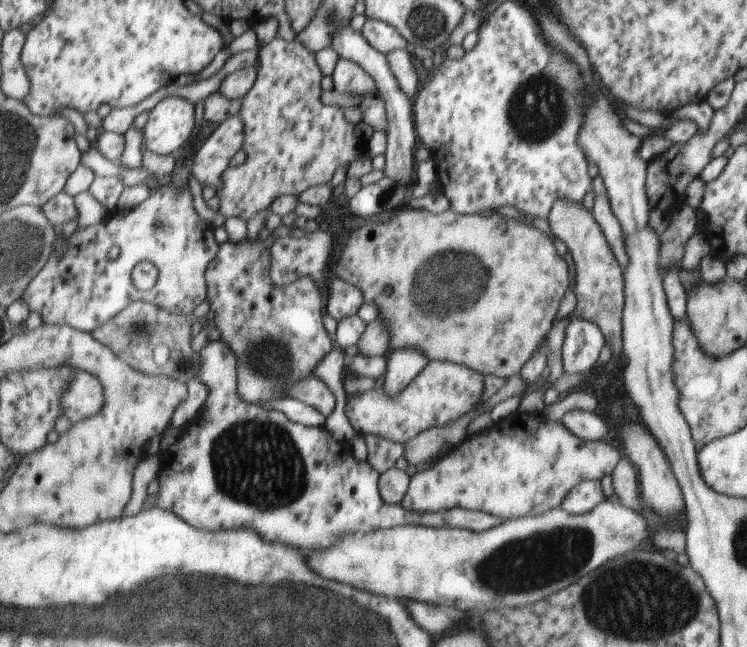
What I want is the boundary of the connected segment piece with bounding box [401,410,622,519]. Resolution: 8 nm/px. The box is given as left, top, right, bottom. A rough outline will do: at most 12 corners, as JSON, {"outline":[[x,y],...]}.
{"outline":[[516,410],[421,467],[401,504],[511,519],[602,480],[618,447]]}

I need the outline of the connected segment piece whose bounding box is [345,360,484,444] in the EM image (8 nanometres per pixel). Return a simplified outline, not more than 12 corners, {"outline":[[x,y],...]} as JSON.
{"outline":[[431,360],[400,394],[346,399],[358,434],[405,444],[481,401],[483,374]]}

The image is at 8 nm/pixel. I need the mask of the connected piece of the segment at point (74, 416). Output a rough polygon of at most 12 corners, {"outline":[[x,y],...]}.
{"outline":[[76,370],[66,392],[72,424],[106,408],[106,388],[98,376]]}

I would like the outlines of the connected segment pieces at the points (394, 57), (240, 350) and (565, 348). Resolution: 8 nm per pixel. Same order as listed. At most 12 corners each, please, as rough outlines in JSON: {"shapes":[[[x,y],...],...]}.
{"shapes":[[[410,49],[387,52],[400,92],[414,102],[421,83]],[[227,241],[207,279],[238,390],[266,406],[334,348],[312,278]],[[572,318],[562,344],[564,373],[588,374],[605,338],[597,324]]]}

